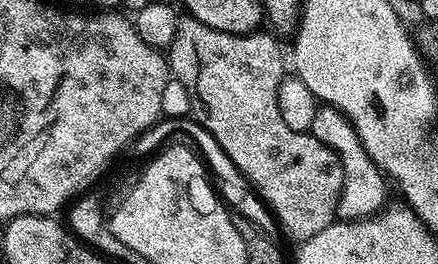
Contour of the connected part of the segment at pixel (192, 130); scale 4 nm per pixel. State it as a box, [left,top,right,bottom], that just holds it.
[133,117,279,237]

